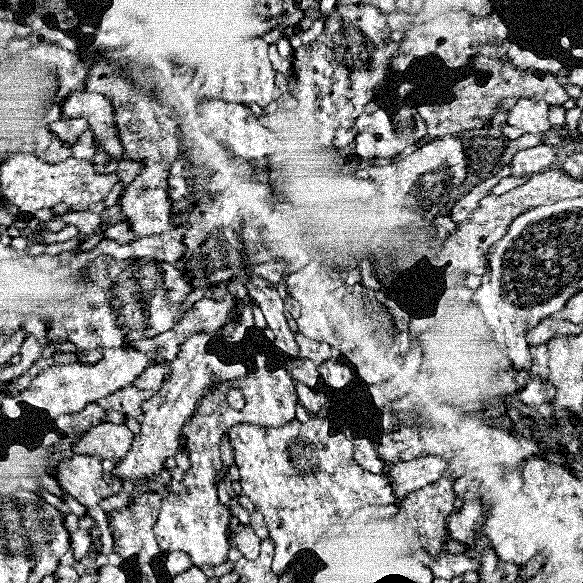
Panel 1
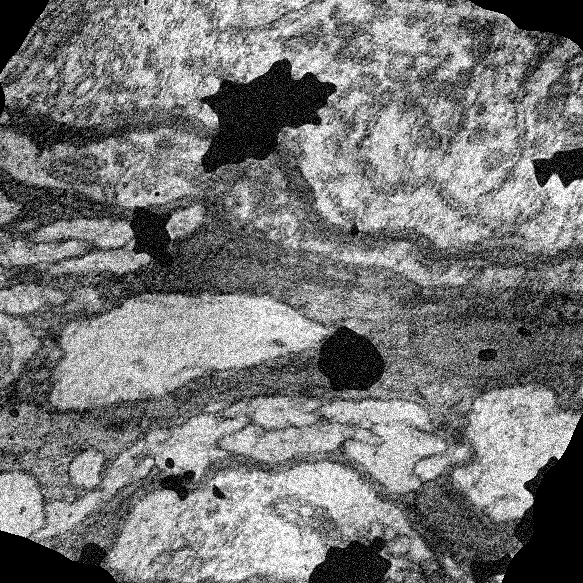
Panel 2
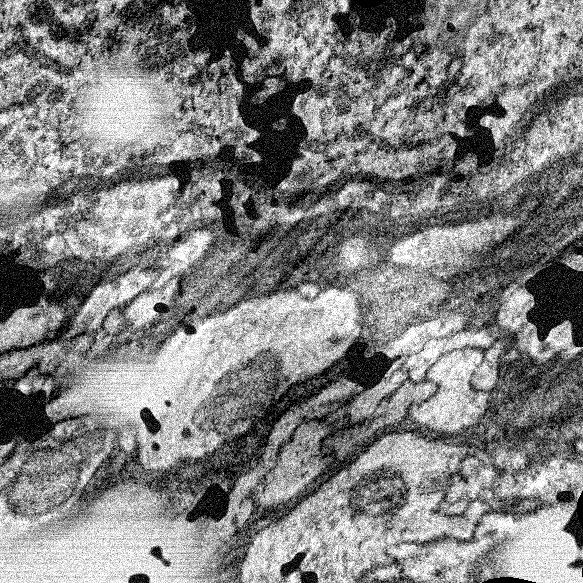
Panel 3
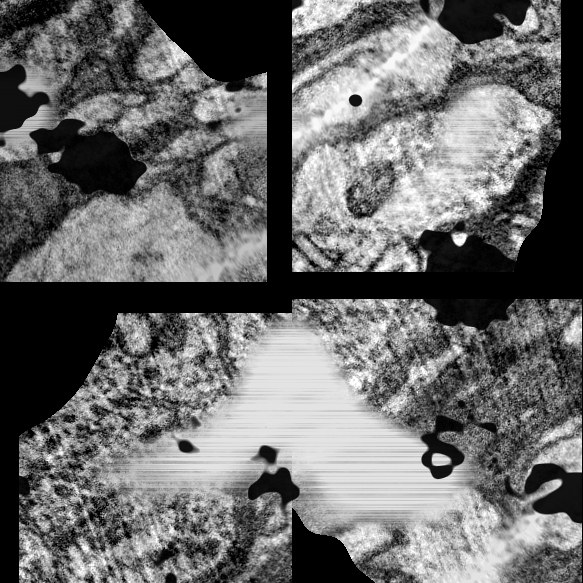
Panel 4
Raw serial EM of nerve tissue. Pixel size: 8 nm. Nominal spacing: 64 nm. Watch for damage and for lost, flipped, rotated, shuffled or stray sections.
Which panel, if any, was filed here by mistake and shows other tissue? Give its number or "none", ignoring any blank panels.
1

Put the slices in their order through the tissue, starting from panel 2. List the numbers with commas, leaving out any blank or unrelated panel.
2, 4, 3

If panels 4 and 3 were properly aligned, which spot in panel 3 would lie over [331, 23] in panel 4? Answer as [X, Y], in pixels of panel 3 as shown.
[312, 373]

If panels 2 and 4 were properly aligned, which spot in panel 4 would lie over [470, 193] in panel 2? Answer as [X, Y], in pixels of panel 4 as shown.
[385, 304]

